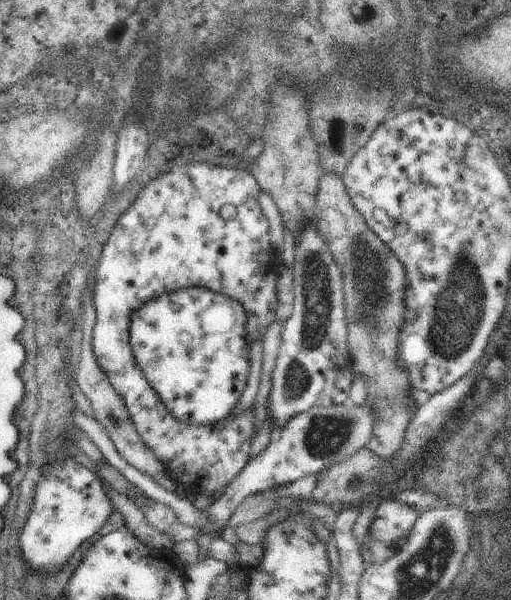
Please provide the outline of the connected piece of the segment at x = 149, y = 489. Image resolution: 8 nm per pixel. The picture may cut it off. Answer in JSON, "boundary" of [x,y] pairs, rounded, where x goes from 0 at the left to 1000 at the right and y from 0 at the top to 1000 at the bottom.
{"boundary":[[[718,668],[705,677],[667,673],[642,680],[611,678],[605,685],[581,690],[558,707],[558,712],[542,725],[532,728],[517,752],[499,765],[483,768],[472,788],[440,812],[432,830],[399,848],[399,853],[386,852],[374,832],[354,830],[346,823],[327,818],[297,795],[252,775],[227,750],[205,712],[186,697],[162,690],[151,678],[139,685],[131,697],[137,707],[149,710],[157,720],[166,720],[186,737],[205,768],[231,782],[237,792],[266,810],[288,830],[331,843],[356,873],[374,877],[389,888],[399,890],[429,888],[432,882],[446,878],[446,868],[452,865],[456,853],[487,825],[521,820],[554,807],[569,807],[601,790],[628,788],[644,777],[667,772],[695,758],[699,752],[714,747],[722,738],[732,717],[732,698],[742,700],[744,692],[732,692],[728,675]]]}

